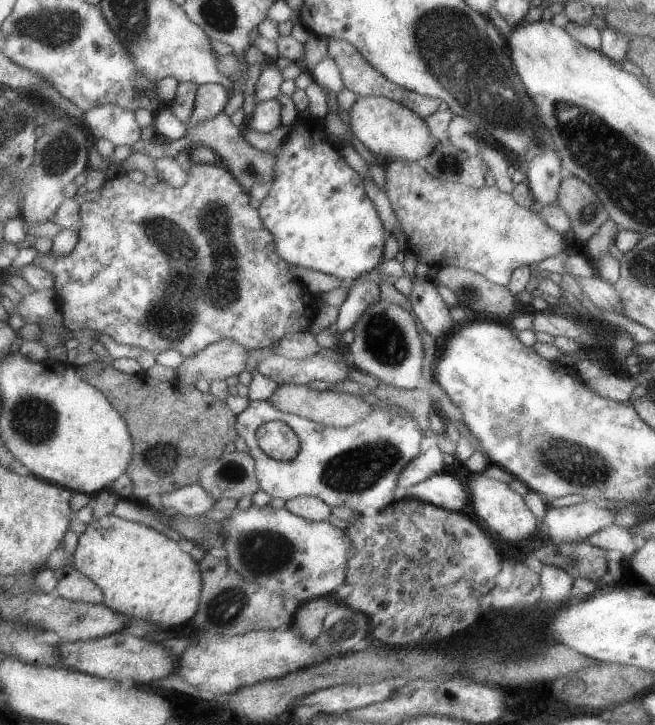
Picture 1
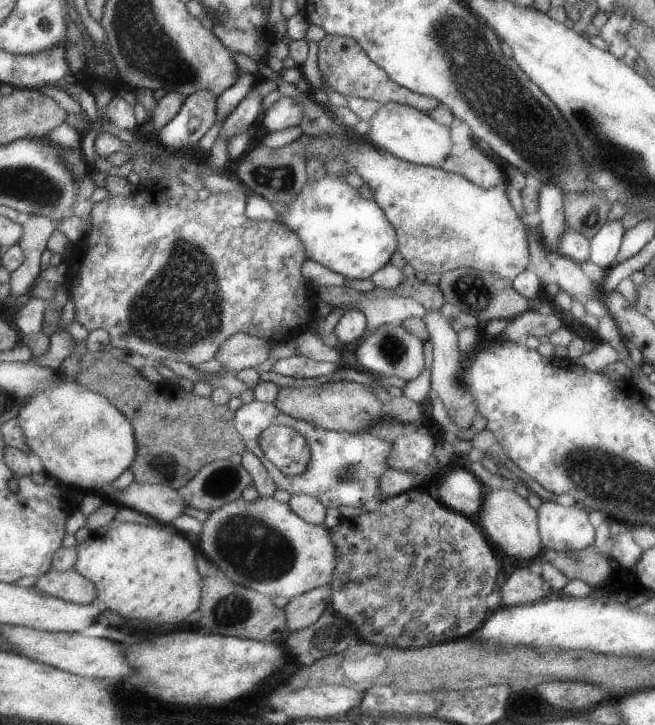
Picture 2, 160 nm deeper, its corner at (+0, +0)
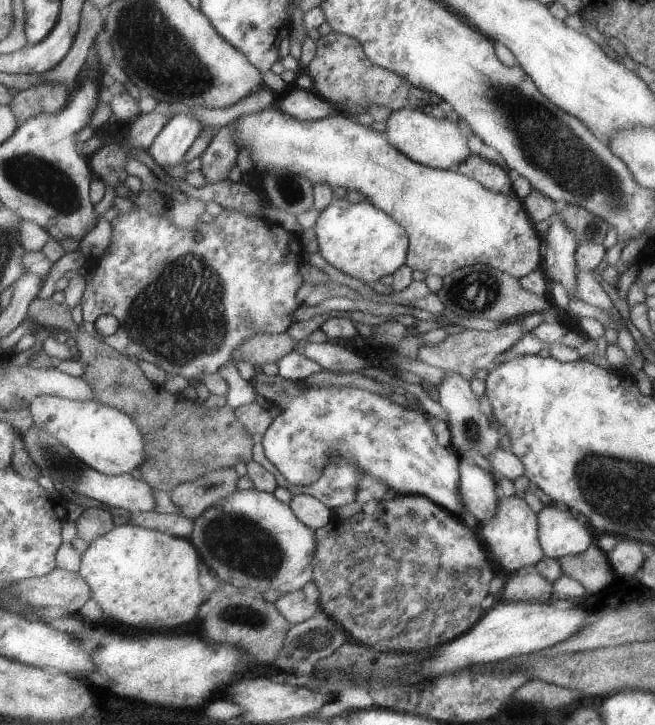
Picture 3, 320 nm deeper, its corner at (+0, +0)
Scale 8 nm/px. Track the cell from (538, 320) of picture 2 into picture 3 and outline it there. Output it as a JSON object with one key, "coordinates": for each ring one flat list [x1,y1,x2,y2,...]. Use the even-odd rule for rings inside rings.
{"coordinates":[[520,319,503,322,499,328,491,330,491,332,464,330,459,334,447,335,441,342,433,343,433,346,425,346,425,343,420,344,419,348,417,348,417,358,428,366,440,370,449,370,449,372,457,372,465,380,470,381,471,378,474,378,475,370,490,370,493,368,495,365,492,359,497,354,507,351,519,338,527,333,523,332]]}

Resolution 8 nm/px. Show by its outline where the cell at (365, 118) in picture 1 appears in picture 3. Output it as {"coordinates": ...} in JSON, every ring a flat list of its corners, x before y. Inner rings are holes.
{"coordinates":[[399,108,385,120,385,140,410,160,433,169,448,170,469,156,467,138,461,134,457,123,448,119,433,119,421,109]]}

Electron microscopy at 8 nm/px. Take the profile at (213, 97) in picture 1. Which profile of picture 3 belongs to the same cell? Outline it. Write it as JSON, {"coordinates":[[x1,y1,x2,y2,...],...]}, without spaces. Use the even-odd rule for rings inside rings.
{"coordinates":[[183,109,163,126,146,153,163,171,169,170,184,160,185,152,203,130,204,126]]}

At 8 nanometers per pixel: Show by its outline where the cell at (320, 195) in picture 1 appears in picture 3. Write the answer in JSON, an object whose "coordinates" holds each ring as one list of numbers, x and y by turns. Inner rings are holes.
{"coordinates":[[346,197,331,200,323,210,318,212,312,228,315,231,318,252,325,262,363,283,379,281,381,276,392,275,405,264,408,242,403,228,393,218,366,200,358,204,351,204]]}

